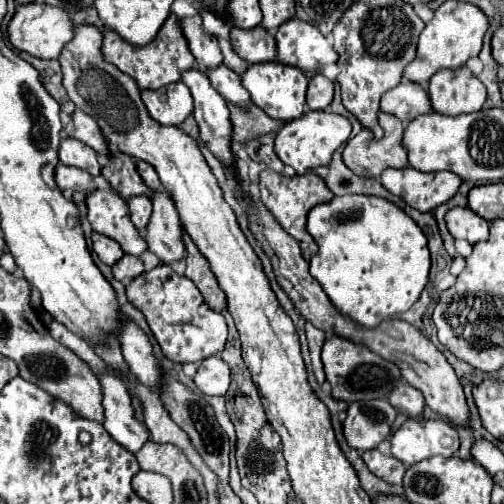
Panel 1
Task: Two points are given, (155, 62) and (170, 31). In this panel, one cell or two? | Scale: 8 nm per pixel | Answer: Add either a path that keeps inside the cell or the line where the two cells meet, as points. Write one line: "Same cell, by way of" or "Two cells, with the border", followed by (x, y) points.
Same cell, by way of (161, 44)

